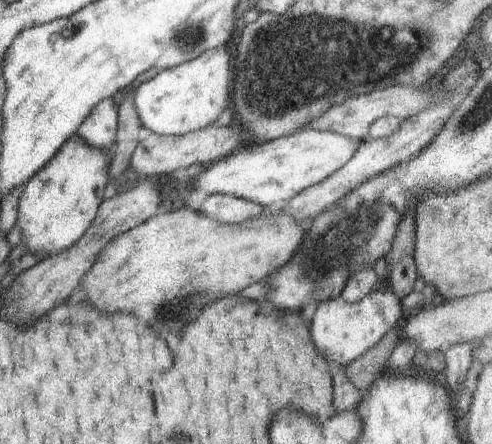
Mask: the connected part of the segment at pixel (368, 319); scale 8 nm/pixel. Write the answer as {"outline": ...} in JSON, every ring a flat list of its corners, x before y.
{"outline":[[381,285,370,290,370,294,362,300,352,304,348,304,340,295,322,300,309,323,312,342,318,354,324,356,329,364,345,367,372,346,376,346,382,336,397,327,402,309,401,299,393,290,389,291]]}

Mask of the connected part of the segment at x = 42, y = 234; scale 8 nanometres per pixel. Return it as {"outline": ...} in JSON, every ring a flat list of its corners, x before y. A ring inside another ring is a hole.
{"outline":[[72,136,60,152,34,174,20,193,16,226,20,228,21,243,31,252,58,254,74,246,88,226,94,222,108,184,111,156,88,146,80,136]]}

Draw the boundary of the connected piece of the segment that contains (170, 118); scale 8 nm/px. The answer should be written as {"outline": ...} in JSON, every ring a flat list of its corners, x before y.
{"outline":[[224,47,207,50,192,60,160,70,134,91,134,106,142,127,159,135,184,135,215,125,224,109,231,105,232,57]]}

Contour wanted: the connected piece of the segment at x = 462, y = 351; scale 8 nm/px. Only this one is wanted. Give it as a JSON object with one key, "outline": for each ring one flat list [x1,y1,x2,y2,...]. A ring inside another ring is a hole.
{"outline":[[468,342,452,344,444,352,446,356,444,378,446,378,446,384,452,390,453,398,456,396,456,390,462,386,462,380,465,380,468,368,470,368,474,357]]}

